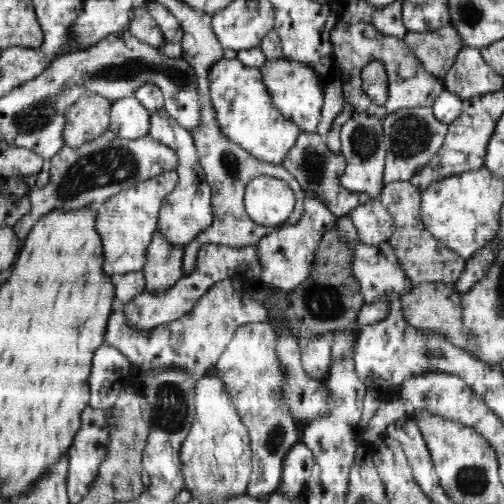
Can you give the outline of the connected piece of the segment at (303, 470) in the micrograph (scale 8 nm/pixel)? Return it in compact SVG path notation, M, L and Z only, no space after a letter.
M297 442L284 457L281 483L277 488L287 500L300 497L313 468L313 452L304 442Z

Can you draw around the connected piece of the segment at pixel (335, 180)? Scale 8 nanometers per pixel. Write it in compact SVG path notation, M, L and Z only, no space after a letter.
M300 132L295 145L288 150L282 165L299 182L305 194L321 198L334 216L344 217L360 204L364 204L368 198L364 194L350 192L341 185L340 177L345 172L346 160L341 153L331 152L326 142L327 134L320 136L317 132Z

